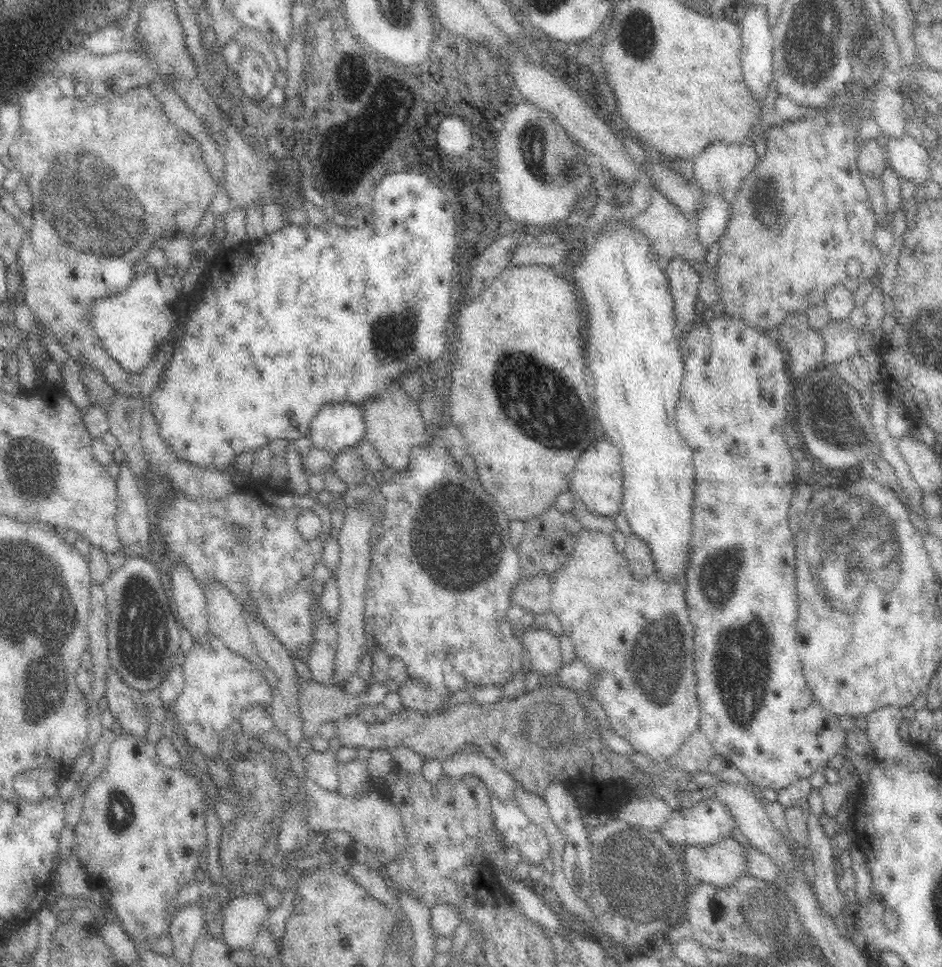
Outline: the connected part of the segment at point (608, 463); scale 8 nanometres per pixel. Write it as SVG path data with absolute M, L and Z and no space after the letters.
M598 438L592 446L588 446L582 456L578 456L572 478L570 491L578 498L588 512L601 517L617 517L623 502L623 479L620 452L606 438Z

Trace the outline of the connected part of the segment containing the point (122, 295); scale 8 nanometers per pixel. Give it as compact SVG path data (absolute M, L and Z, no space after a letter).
M148 269L144 275L137 274L127 287L110 296L96 298L88 308L90 329L96 335L96 342L116 361L122 370L139 373L153 361L161 350L170 328L175 322L172 302L177 300L181 291L172 287L172 276L165 271Z

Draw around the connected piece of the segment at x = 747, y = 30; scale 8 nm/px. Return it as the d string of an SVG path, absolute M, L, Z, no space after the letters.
M765 9L748 10L739 23L741 28L740 63L742 79L761 114L772 80L772 35Z

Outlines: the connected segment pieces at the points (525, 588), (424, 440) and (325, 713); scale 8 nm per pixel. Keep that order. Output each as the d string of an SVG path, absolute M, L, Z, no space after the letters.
M546 573L521 577L510 592L511 606L520 606L525 613L534 613L542 619L550 611L551 575Z
M390 380L380 392L358 403L358 407L362 409L364 419L363 438L374 446L387 473L396 474L404 471L408 467L412 448L426 445L431 439L426 434L426 425L416 400L408 396L397 380Z
M296 678L296 687L298 687L298 707L300 707L300 716L302 717L303 736L310 739L312 734L316 734L318 726L323 722L334 722L340 720L342 716L356 713L359 706L369 706L373 709L375 704L383 702L389 689L387 683L375 684L367 693L362 692L360 695L346 695L342 686L326 686L312 679Z

